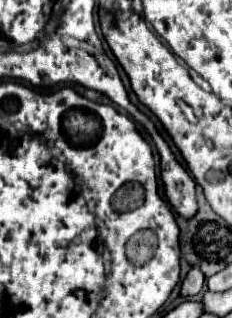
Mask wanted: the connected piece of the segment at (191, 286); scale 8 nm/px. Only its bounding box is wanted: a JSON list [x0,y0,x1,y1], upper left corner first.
[180,268,204,296]

